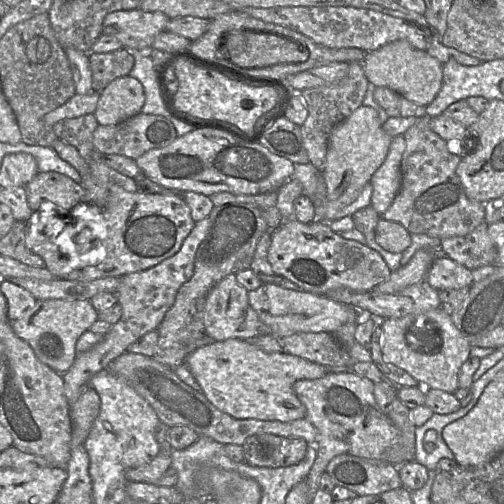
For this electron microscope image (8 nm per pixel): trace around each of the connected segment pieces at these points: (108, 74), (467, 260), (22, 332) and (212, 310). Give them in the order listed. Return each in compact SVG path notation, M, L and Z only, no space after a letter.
M124 47L107 53L89 52L88 56L94 92L101 92L113 80L129 75L134 65L133 52Z
M484 221L464 236L441 239L440 253L470 270L497 264L497 251Z
M37 300L35 306L29 310L22 318L11 321L15 334L26 341L33 349L36 357L52 370L64 374L72 366L77 352L76 343L79 337L90 329L91 325L98 319L98 312L93 307L90 300Z
M235 274L224 277L207 294L204 326L205 334L213 341L225 341L232 338L246 340L268 334L267 328L249 304L248 291L237 282Z

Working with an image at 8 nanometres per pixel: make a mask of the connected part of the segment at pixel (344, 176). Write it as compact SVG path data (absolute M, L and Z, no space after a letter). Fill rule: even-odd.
M360 106L335 125L329 135L326 165L322 171L326 198L337 205L351 204L384 162L391 141L392 138L383 130L378 112L369 106Z

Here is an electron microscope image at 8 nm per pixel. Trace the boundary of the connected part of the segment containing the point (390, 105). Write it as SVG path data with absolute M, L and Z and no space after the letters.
M376 87L374 99L384 109L388 117L428 117L426 106L409 101L387 87Z

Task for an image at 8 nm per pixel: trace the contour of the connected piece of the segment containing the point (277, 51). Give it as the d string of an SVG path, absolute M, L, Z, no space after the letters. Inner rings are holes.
M253 29L232 30L224 34L220 44L221 49L222 46L225 48L226 57L244 68L278 63L299 63L308 59L308 50L304 45L272 33L256 32Z

